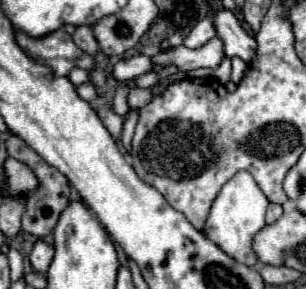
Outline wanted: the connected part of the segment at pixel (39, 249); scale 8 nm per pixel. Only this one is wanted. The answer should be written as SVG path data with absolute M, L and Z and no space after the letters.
M36 241L32 253L30 253L30 265L34 271L38 273L46 273L50 267L50 261L54 257L54 247L44 243L44 241Z

